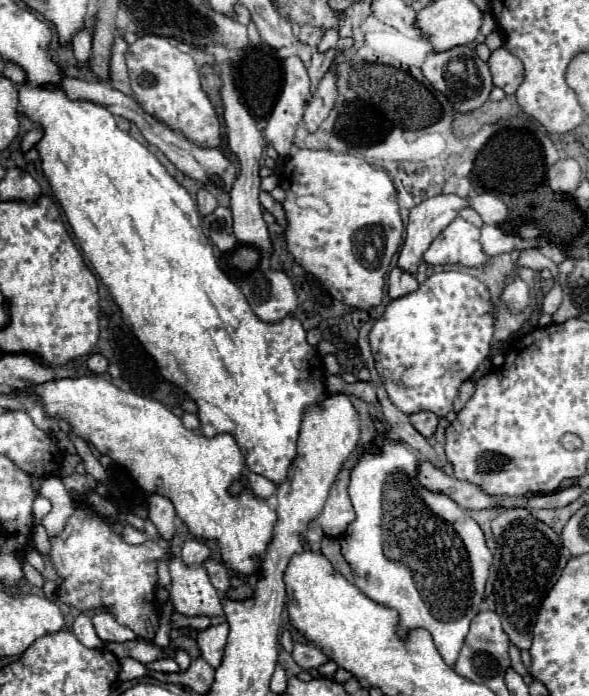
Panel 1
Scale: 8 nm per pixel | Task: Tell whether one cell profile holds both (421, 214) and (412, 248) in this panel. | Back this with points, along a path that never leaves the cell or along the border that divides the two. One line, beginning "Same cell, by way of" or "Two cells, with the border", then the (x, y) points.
Same cell, by way of (420, 232)

